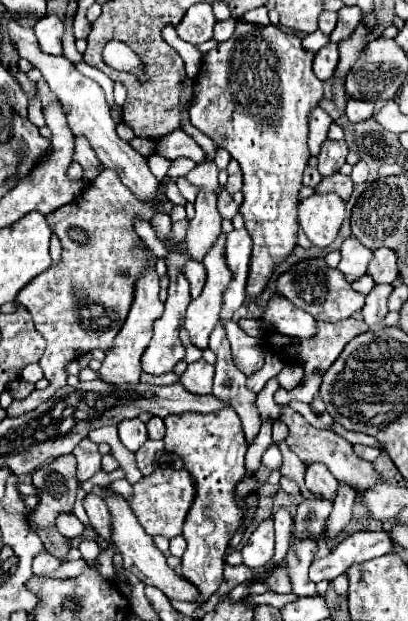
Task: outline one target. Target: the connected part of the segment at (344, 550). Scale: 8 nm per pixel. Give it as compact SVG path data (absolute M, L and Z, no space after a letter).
M385 530L379 532L355 532L353 536L345 538L335 552L331 552L327 558L315 560L311 564L311 580L333 580L339 574L343 574L349 566L361 564L367 560L373 560L377 556L383 556L391 550L391 536Z

